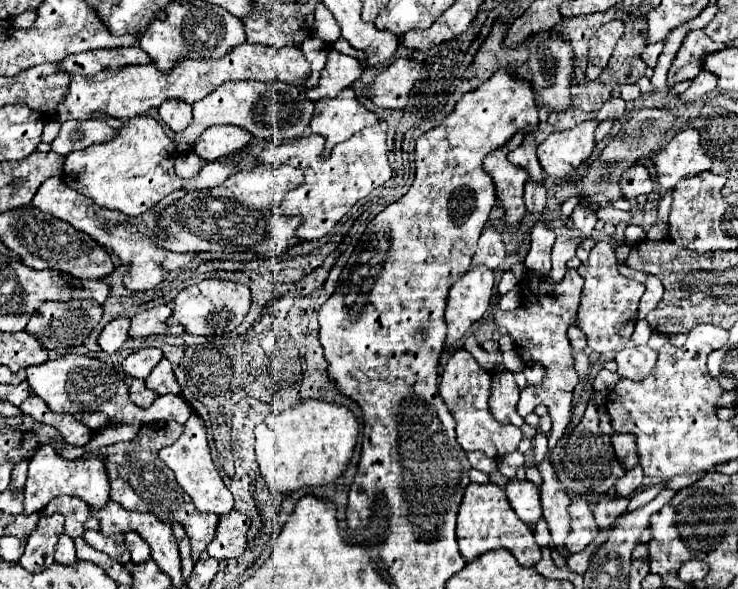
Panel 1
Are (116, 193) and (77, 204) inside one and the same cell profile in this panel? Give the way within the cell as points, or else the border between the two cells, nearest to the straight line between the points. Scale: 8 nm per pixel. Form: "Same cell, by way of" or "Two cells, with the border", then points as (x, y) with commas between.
Two cells, with the border (65, 180), (65, 182), (71, 185), (71, 188), (75, 188), (77, 192), (88, 196), (95, 204), (103, 208), (120, 210), (123, 214), (131, 217)

